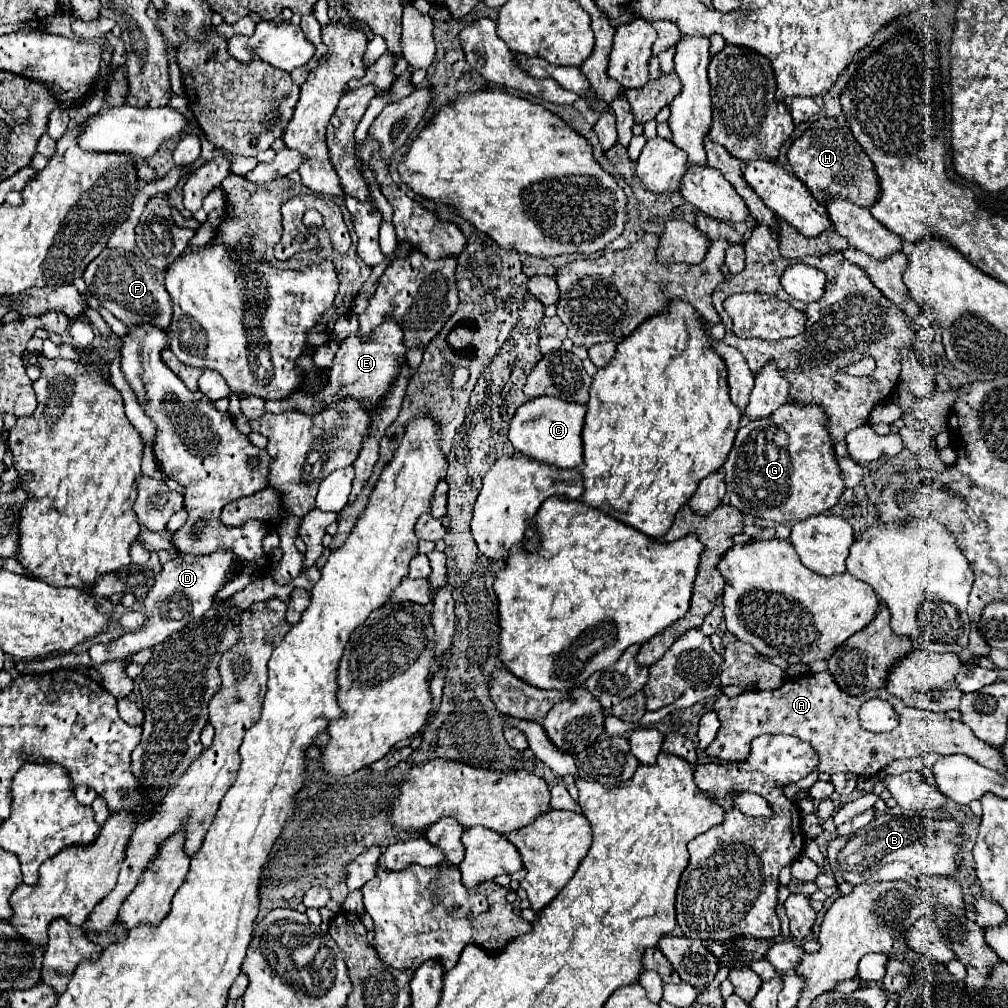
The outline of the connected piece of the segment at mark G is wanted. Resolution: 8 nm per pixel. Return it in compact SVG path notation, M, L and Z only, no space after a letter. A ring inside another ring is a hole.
M787 400L785 406L771 414L771 418L761 418L759 422L749 422L747 426L739 428L723 470L727 484L727 502L735 506L743 516L763 518L771 522L799 522L823 514L839 502L845 490L827 432L827 416L823 410L819 410L819 406L795 406L791 400Z

